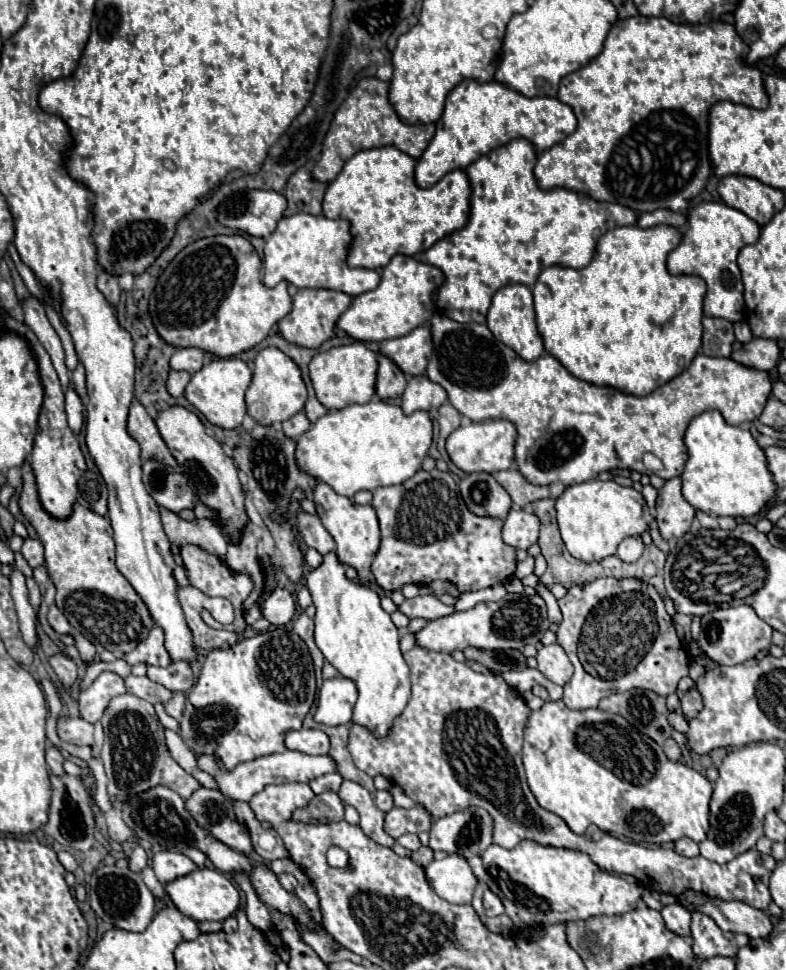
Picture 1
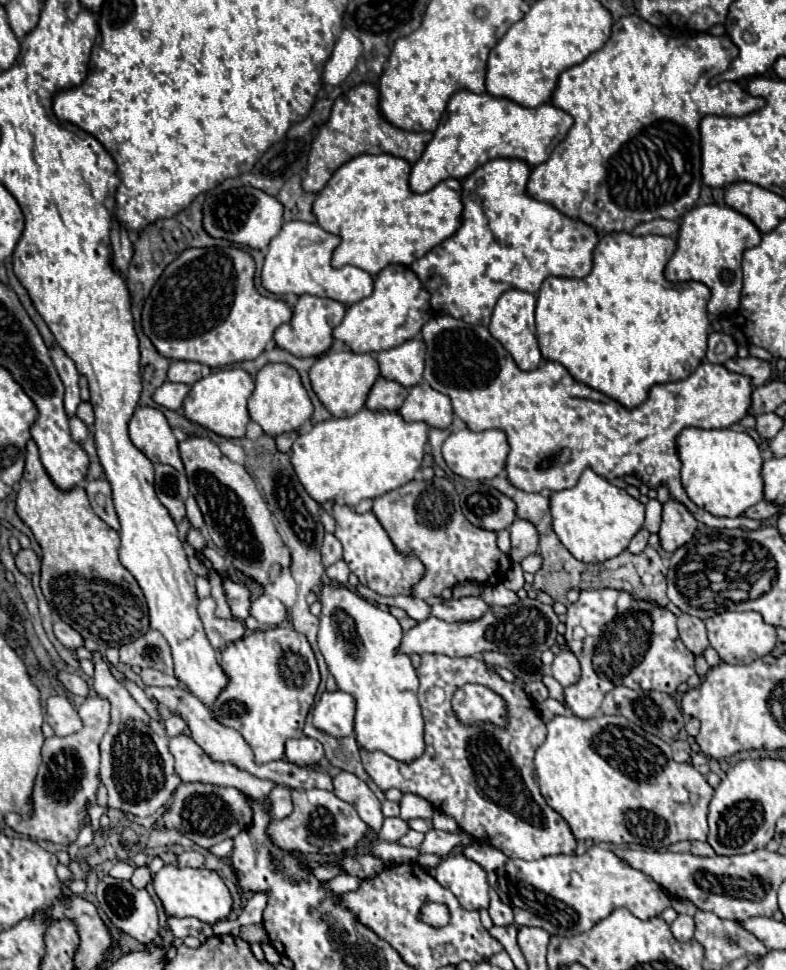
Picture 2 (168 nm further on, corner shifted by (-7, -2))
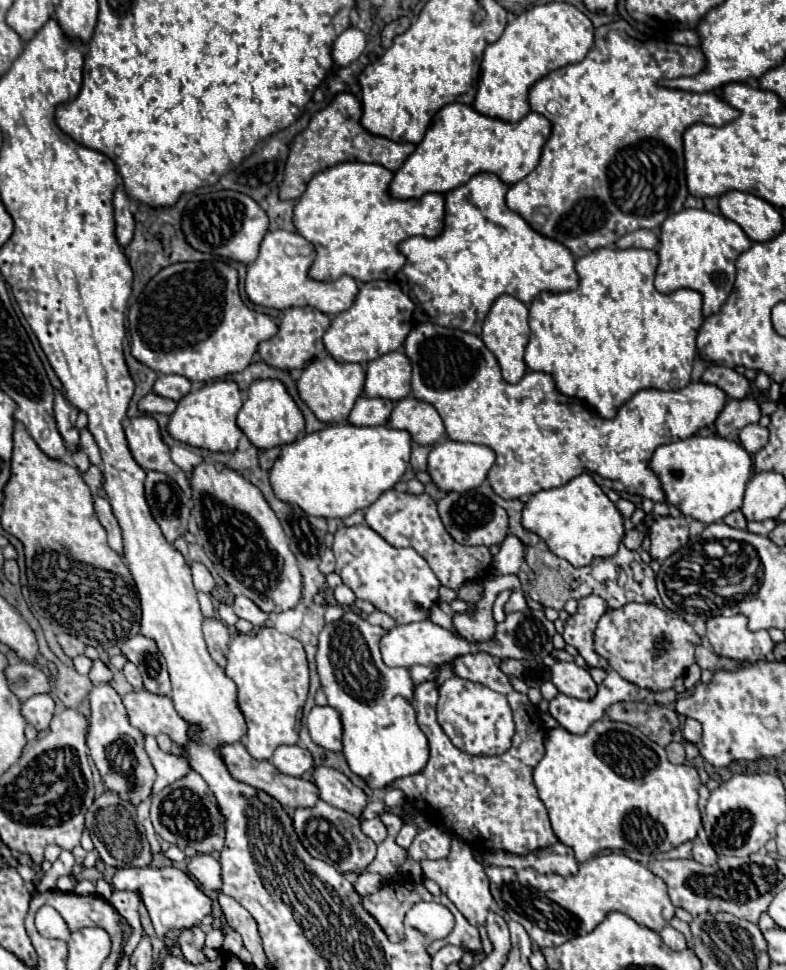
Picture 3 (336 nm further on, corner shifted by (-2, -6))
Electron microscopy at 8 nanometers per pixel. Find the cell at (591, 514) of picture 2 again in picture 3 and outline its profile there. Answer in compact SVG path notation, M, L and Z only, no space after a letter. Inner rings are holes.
M587 473L563 487L535 493L523 509L523 527L537 533L557 557L567 559L573 567L585 567L597 557L613 557L625 535L623 523L625 519L615 503Z

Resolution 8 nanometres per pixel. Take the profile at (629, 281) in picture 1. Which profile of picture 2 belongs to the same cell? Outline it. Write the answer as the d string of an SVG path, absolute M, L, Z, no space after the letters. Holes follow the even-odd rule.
M608 233L600 237L594 249L592 273L588 277L544 279L536 299L536 339L542 357L546 361L558 361L568 369L574 381L608 395L626 409L644 403L652 385L680 381L692 375L706 355L710 325L706 303L710 289L698 281L670 283L664 277L664 267L674 251L676 241L672 237Z

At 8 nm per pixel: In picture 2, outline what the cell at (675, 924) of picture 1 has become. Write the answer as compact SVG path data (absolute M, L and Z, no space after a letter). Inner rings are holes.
M678 915L670 929L678 941L690 941L694 937L694 919L690 915Z

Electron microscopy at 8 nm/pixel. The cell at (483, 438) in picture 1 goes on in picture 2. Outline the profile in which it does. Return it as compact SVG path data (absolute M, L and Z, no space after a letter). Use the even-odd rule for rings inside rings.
M462 429L462 431L452 433L442 445L442 457L448 465L448 469L454 475L460 475L470 481L492 479L492 477L504 473L506 455L508 455L508 441L506 441L504 433L500 433L498 429L480 431L480 433L474 433L470 429Z

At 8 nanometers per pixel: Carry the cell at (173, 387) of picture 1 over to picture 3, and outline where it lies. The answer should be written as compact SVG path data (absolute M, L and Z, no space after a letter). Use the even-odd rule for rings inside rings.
M149 393L139 401L139 411L143 411L143 413L167 413L167 415L171 415L175 411L175 407L177 407L175 401L161 397L161 395L155 395L155 393Z

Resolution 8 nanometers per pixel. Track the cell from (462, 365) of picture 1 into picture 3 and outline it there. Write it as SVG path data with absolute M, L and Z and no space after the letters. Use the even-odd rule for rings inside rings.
M419 323L411 329L405 341L405 353L413 361L413 395L421 401L435 405L445 423L447 435L453 441L481 443L495 451L497 459L487 479L493 491L503 499L531 497L545 489L563 487L577 475L587 473L595 479L599 487L609 487L617 493L637 493L651 501L667 503L667 497L663 497L663 489L659 489L659 477L655 477L655 473L647 469L651 453L659 445L687 439L699 429L711 427L723 411L723 405L727 403L727 395L719 387L695 381L679 391L643 389L635 393L613 419L603 419L591 407L583 405L583 401L563 397L563 393L557 391L555 381L549 373L527 371L519 383L507 383L501 377L501 367L495 355L485 347L481 337L465 333L461 329L441 327L435 323Z

